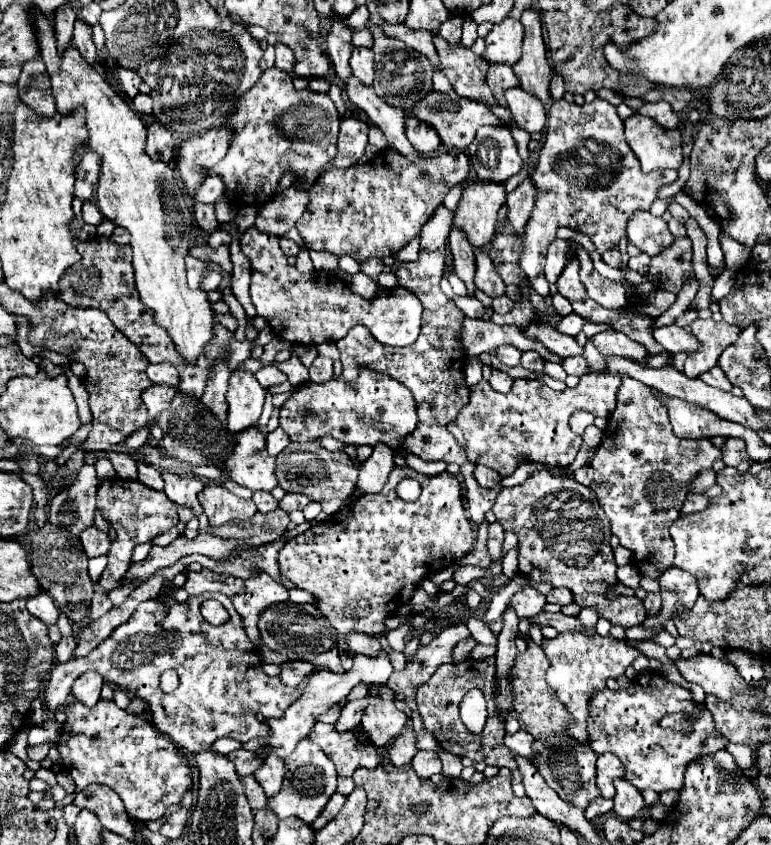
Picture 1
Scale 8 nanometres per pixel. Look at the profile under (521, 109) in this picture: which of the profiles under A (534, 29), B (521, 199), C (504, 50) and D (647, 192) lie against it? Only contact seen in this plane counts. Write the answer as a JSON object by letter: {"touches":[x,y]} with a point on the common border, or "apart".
{"A":{"touches":[531,95]},"B":"apart","C":"apart","D":{"touches":[546,123]}}

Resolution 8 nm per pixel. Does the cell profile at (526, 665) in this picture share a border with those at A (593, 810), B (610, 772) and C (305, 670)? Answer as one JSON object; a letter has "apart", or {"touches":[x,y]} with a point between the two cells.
{"A":{"touches":[591,800]},"B":{"touches":[595,776]},"C":"apart"}

